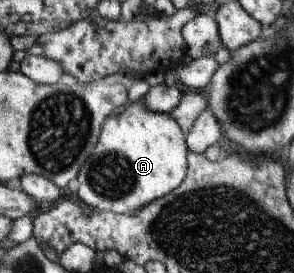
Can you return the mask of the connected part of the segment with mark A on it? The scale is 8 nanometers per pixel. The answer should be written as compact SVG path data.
M143 97L136 102L127 102L124 111L106 118L99 134L99 142L95 146L96 154L91 154L92 158L88 157L77 178L80 182L78 197L98 211L131 215L157 198L170 194L187 178L186 132L179 126L174 115L148 110L148 106L142 100Z

